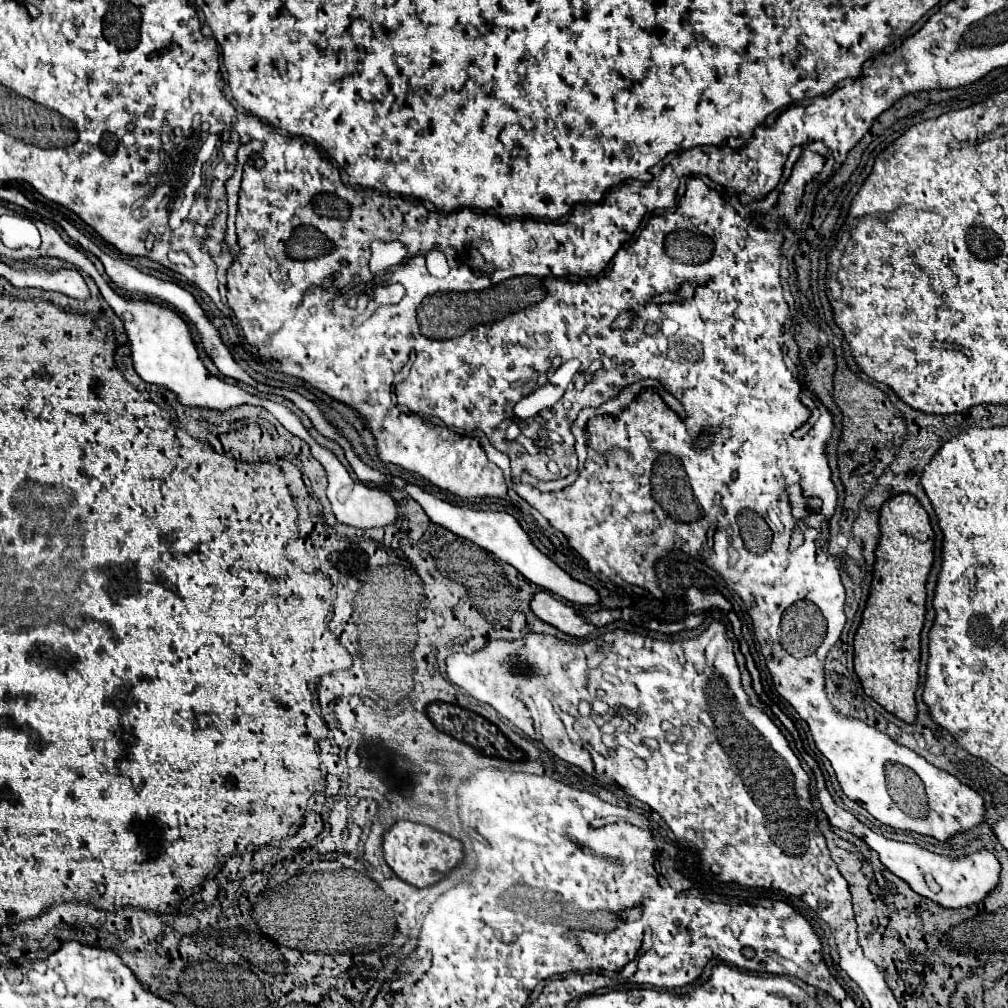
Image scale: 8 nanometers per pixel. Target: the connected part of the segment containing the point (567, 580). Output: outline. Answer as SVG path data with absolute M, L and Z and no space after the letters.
M406 485L406 493L420 503L420 507L424 509L424 513L430 517L432 523L436 525L442 525L446 527L448 531L456 533L458 537L462 539L468 539L472 543L476 543L478 547L494 553L498 559L510 563L512 567L516 567L526 579L530 579L532 583L536 583L538 587L546 589L546 591L552 591L572 603L580 603L580 605L594 605L598 603L598 593L596 589L572 579L564 569L560 569L552 559L548 559L542 551L538 551L534 547L534 543L530 541L528 533L520 527L518 519L514 519L512 515L508 515L506 511L492 511L492 509L486 509L486 511L476 511L476 509L468 509L468 507L460 507L460 505L452 505L448 501L442 501L430 493L426 493L424 489L420 487L412 487L412 485Z

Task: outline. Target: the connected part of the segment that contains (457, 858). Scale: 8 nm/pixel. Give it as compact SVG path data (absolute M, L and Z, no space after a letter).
M396 821L384 831L384 859L390 869L406 883L414 887L428 887L440 881L452 867L462 861L462 843L446 833L440 833L428 825L412 821Z

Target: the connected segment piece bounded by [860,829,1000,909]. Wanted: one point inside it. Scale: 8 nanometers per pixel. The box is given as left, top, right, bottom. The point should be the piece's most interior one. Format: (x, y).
(961, 881)

